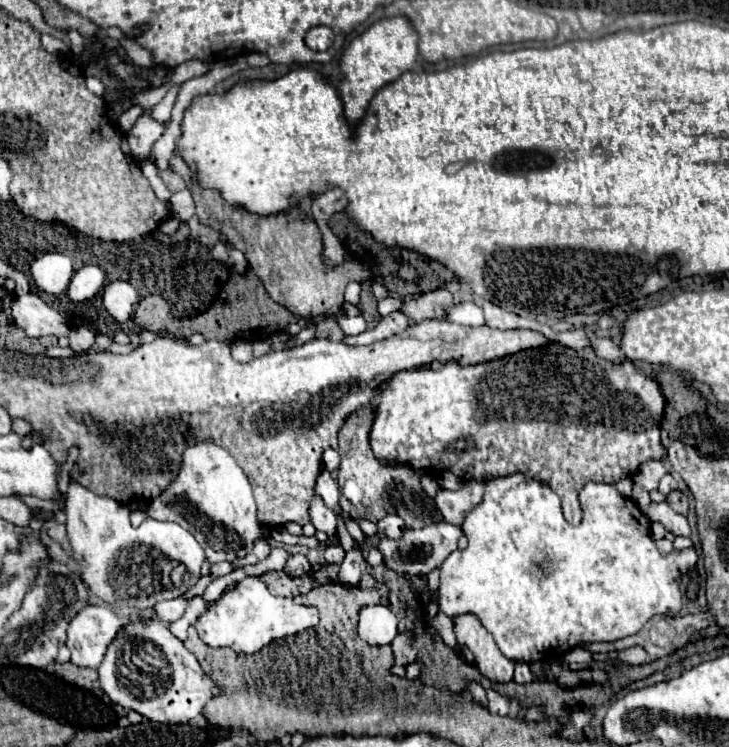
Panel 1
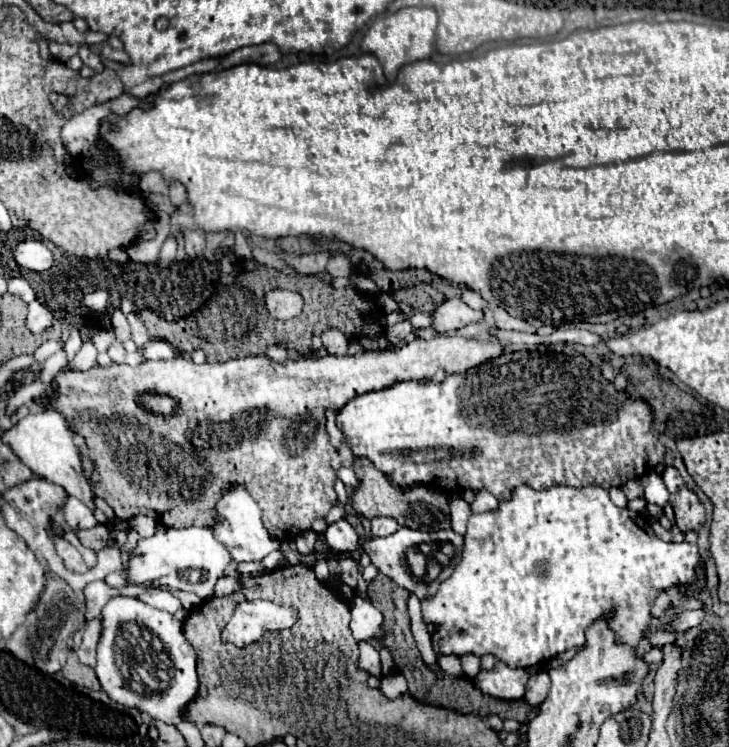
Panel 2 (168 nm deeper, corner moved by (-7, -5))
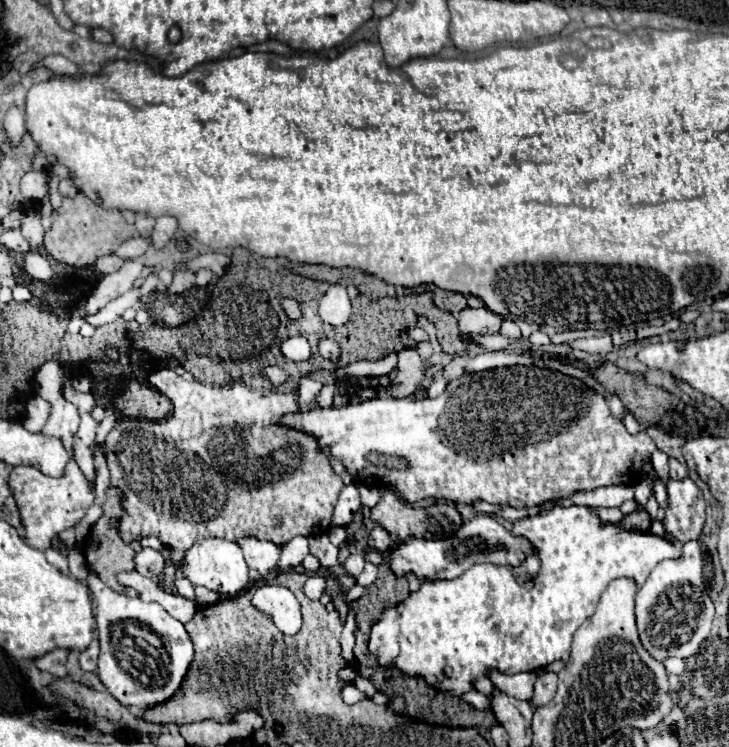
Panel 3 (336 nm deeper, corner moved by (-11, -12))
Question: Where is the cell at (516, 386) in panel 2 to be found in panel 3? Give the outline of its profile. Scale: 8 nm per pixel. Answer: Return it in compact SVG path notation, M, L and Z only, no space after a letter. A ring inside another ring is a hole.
M510 366L466 374L452 380L446 390L432 400L416 396L394 400L382 396L346 406L290 412L284 414L278 424L312 434L318 448L326 456L340 458L356 482L360 480L364 486L374 486L376 482L390 486L410 504L424 498L446 498L454 504L484 500L524 508L600 486L634 486L644 478L642 466L656 450L646 432L636 436L626 432L624 424L610 414L604 396L586 388L586 384L576 378L536 366Z

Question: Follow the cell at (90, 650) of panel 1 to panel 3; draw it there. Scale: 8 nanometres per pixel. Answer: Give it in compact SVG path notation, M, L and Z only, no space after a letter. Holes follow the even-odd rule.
M92 640L92 644L84 652L80 652L80 666L82 666L82 670L96 672L96 668L98 668L98 654L100 654L98 640Z

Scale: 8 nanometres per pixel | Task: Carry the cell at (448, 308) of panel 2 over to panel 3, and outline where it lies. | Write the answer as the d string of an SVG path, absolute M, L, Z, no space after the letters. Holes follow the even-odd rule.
M466 308L460 312L460 330L466 334L498 334L502 318L488 308Z

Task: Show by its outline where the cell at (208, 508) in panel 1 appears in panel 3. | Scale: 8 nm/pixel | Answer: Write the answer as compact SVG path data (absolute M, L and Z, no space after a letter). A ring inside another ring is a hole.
M244 538L240 540L240 548L244 552L246 564L254 570L258 570L260 574L266 574L274 568L278 568L278 560L280 560L280 548L272 542L266 540L256 540L256 538Z

